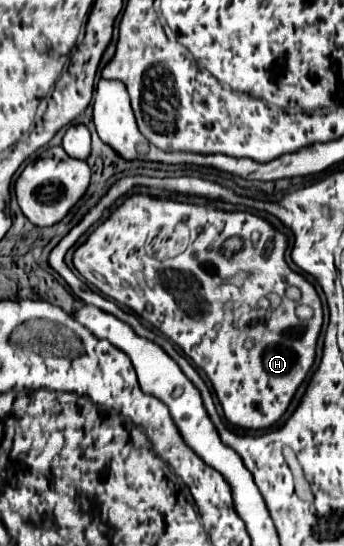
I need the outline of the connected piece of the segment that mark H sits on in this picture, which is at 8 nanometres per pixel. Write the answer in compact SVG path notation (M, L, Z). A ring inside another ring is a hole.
M135 192L87 236L87 240L75 250L73 264L91 286L155 326L159 332L171 338L185 352L185 356L193 360L194 365L205 370L219 398L225 420L231 426L241 430L267 430L287 412L293 396L307 378L315 362L315 346L323 324L317 290L303 274L287 266L287 248L287 236L279 232L271 222L251 212L229 212L219 210L213 204L181 202L169 196ZM167 220L187 224L187 228L191 230L191 240L183 254L167 260L155 260L145 252L143 246L149 230L157 222ZM229 236L241 236L245 242L243 252L225 258L219 254L219 250ZM287 286L297 286L301 290L299 302L291 302L285 296ZM297 306L309 306L313 310L313 316L301 320L295 312Z

